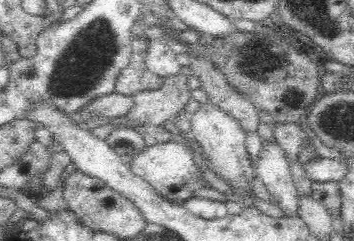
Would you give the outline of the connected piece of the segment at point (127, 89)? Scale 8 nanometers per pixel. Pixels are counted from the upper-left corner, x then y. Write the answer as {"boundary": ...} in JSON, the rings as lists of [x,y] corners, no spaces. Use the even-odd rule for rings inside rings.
{"boundary":[[[137,36],[132,39],[132,55],[127,68],[119,74],[116,92],[133,97],[143,90],[156,90],[163,87],[164,80],[151,73],[144,63],[149,38]]]}

